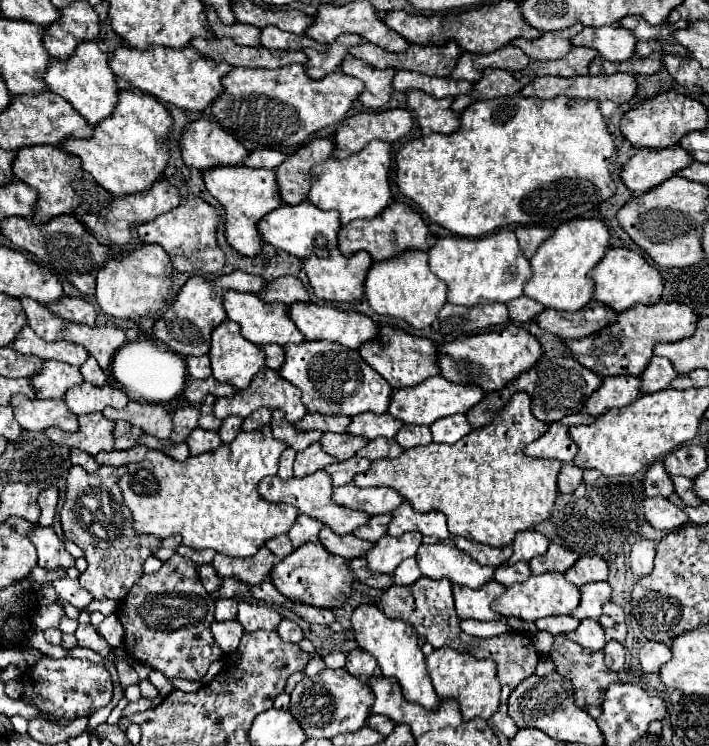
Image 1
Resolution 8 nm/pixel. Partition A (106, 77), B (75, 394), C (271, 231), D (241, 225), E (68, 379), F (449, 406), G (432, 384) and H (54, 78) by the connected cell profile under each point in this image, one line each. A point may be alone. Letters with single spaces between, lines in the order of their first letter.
A H
B
C
D
E
F G

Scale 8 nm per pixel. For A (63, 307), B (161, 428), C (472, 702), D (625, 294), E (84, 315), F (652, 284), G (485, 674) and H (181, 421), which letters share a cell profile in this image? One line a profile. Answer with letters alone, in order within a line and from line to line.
A E
B
C G
D F
H

